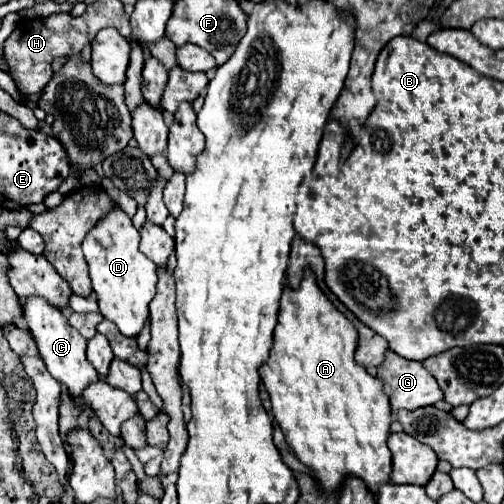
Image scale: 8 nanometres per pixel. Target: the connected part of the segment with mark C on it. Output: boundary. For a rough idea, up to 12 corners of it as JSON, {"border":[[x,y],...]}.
{"border":[[21,299],[47,371],[81,403],[99,379],[87,341],[61,309]]}

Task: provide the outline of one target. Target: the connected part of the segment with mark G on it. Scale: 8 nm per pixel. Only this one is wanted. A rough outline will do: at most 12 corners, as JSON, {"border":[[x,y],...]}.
{"border":[[393,351],[377,369],[393,413],[443,399],[419,361]]}

